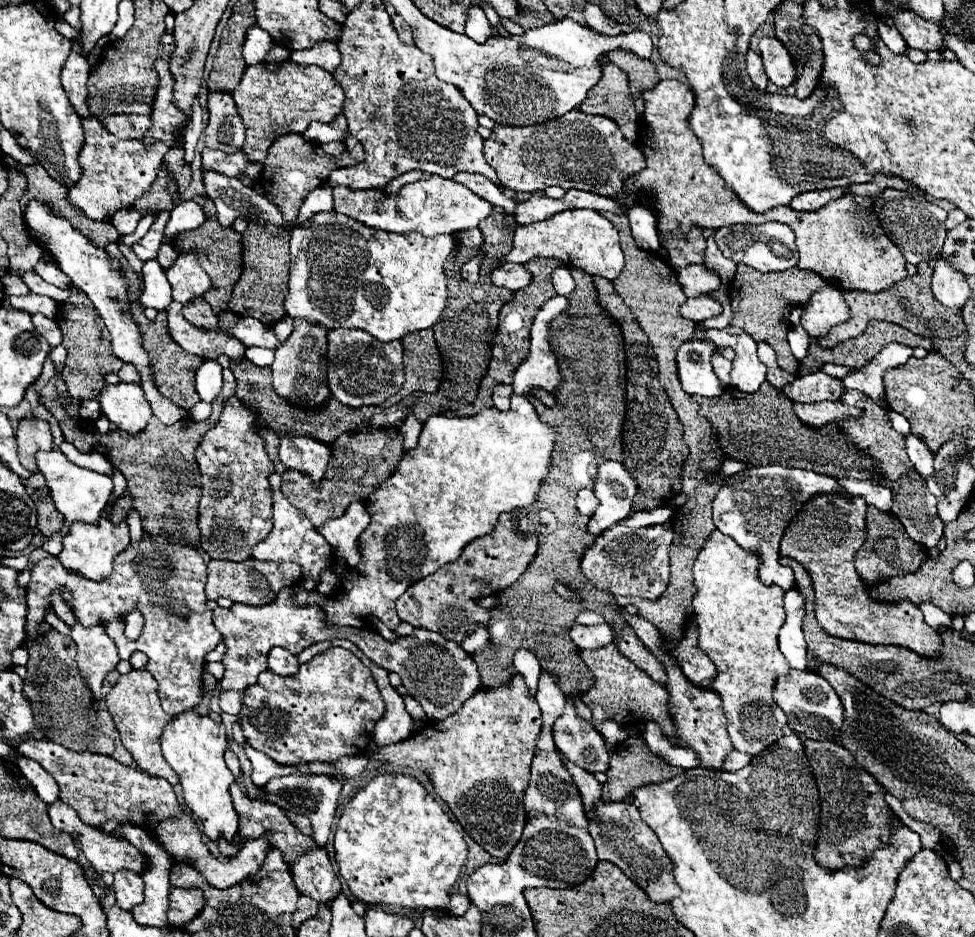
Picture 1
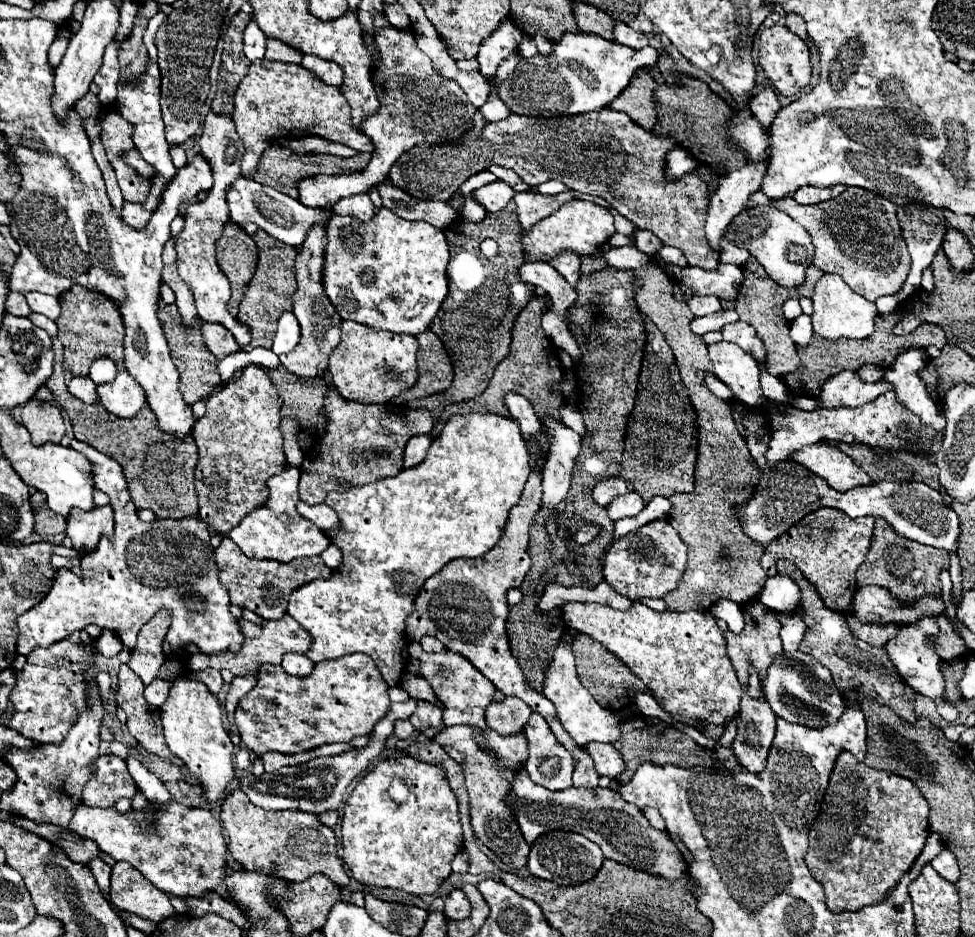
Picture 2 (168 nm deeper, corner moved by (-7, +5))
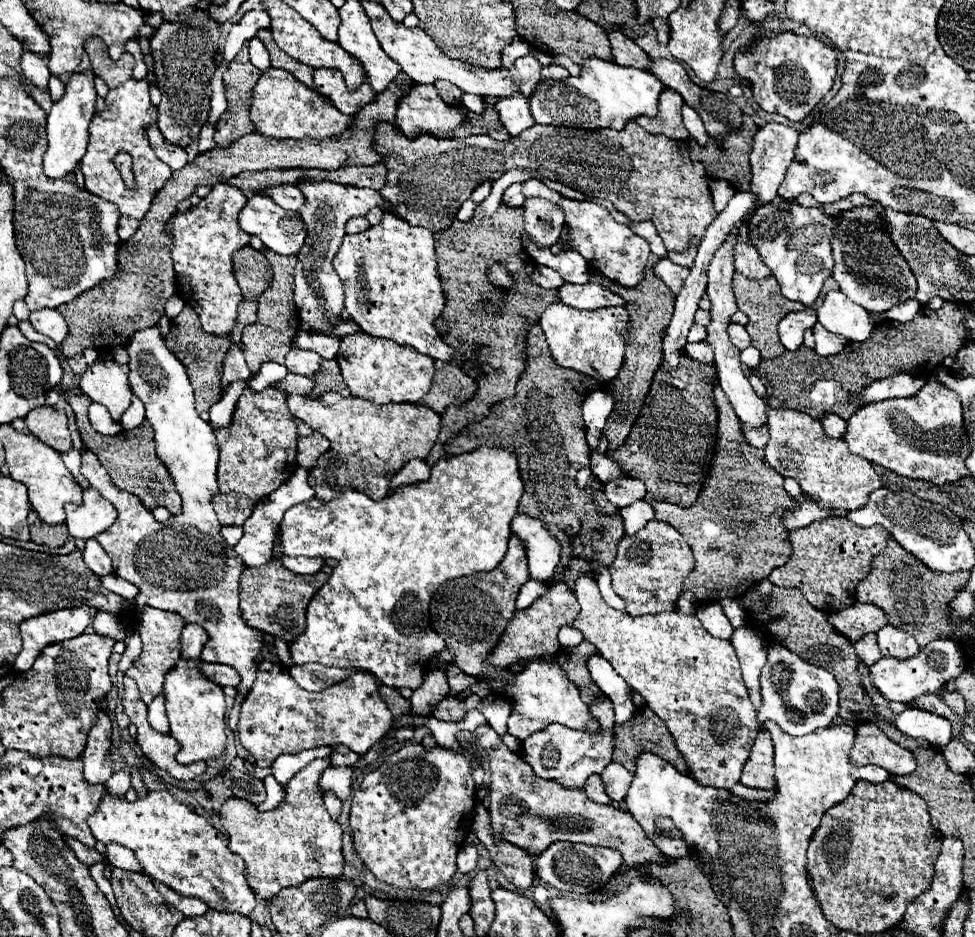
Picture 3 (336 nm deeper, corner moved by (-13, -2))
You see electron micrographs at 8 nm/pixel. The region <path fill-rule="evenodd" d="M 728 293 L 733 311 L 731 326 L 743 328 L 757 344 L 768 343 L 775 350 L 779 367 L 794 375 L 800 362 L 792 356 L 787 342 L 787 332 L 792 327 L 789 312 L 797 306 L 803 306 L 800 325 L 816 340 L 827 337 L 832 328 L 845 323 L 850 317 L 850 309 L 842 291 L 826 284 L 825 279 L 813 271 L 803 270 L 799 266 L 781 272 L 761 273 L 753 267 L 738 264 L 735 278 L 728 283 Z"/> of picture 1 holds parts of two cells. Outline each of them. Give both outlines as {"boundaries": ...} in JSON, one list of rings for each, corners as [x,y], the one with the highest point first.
{"boundaries":[[[[738,264],[735,278],[728,283],[730,305],[733,311],[733,321],[730,324],[743,328],[757,344],[768,343],[768,346],[775,350],[779,367],[795,375],[800,362],[792,356],[787,342],[787,332],[789,327],[792,327],[789,322],[789,312],[797,306],[807,304],[811,294],[825,284],[823,277],[813,271],[803,270],[799,266],[781,272],[761,273],[753,267]]],[[[825,284],[812,293],[803,308],[800,325],[816,340],[827,337],[832,328],[845,323],[850,317],[842,291],[831,284]]]]}

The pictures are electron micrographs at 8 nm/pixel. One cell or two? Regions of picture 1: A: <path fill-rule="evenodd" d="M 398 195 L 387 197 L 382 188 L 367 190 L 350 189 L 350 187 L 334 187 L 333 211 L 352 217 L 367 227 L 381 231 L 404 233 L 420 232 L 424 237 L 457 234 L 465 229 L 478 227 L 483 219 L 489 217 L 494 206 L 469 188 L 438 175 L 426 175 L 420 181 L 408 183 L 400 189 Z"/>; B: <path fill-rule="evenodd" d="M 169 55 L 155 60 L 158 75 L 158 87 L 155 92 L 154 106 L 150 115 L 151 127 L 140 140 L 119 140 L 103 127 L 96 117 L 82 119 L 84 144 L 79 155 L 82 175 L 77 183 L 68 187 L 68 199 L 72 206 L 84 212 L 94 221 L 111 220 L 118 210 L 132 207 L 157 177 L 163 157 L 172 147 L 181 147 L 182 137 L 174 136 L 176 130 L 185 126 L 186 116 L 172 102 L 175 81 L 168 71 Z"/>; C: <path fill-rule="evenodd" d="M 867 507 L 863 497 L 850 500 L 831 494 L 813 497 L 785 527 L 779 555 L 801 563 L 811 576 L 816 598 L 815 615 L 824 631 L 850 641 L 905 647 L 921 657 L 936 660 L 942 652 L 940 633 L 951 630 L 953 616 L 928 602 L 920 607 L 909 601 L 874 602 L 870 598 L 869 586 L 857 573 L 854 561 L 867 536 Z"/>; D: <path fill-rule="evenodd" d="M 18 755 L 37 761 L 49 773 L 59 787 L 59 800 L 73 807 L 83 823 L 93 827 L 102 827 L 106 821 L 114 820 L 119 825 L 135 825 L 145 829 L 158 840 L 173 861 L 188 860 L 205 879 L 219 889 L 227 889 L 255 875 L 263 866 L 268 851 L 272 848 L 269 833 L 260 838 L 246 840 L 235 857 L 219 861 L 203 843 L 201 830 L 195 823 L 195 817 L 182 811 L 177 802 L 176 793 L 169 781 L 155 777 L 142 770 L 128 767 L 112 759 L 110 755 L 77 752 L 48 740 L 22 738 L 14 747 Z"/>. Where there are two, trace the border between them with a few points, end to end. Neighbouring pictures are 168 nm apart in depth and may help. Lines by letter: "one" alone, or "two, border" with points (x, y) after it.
A: one
B: two, border (140, 139), (145, 146), (157, 140), (170, 142), (173, 146)
C: two, border (920, 607), (923, 619), (939, 633)
D: two, border (182, 811), (171, 817), (163, 818), (154, 827), (154, 835), (156, 837)

